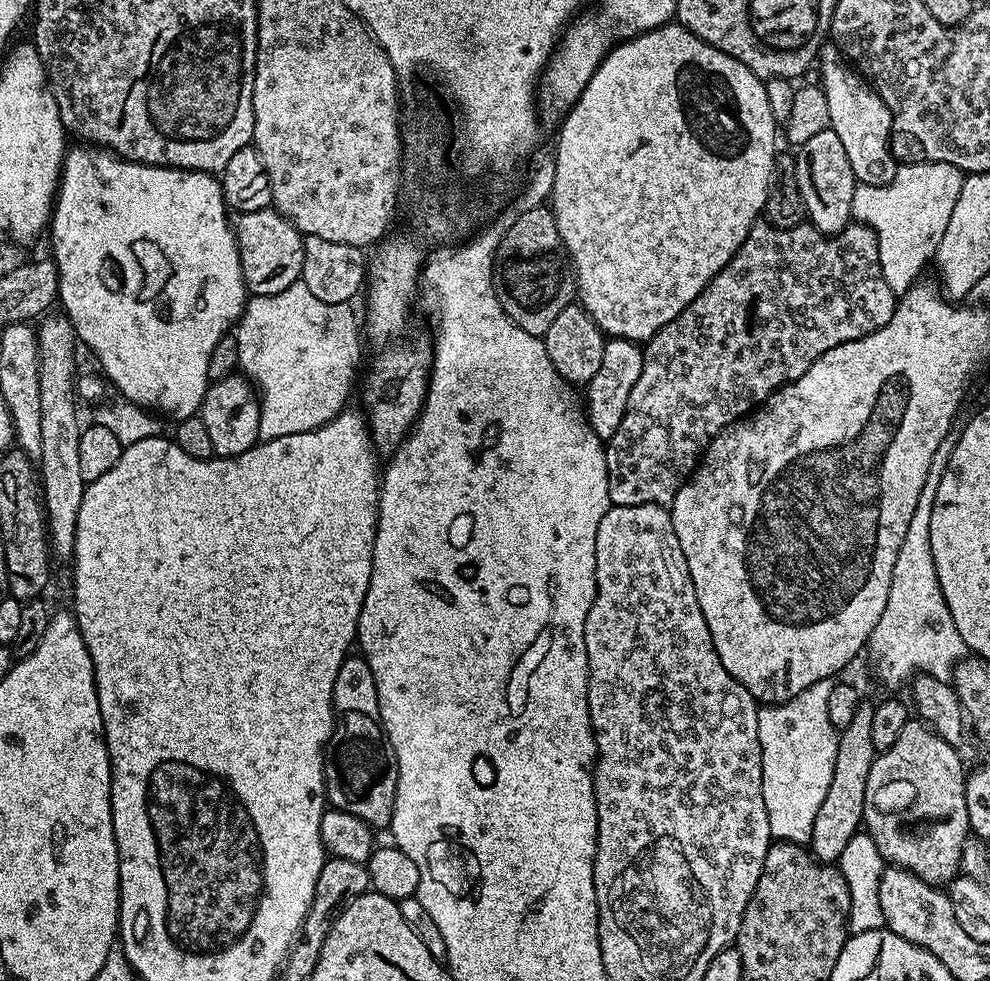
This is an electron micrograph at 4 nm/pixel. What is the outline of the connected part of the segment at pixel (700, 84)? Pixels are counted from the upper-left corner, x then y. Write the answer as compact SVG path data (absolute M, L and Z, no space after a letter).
M669 22L660 28L655 28L649 32L643 32L641 36L633 36L625 39L623 42L617 43L615 46L609 48L607 55L604 56L603 62L594 70L590 82L586 82L586 90L582 90L582 94L576 99L575 104L567 109L567 111L563 113L563 116L564 121L560 124L560 137L556 140L556 165L551 165L550 168L552 174L550 207L552 209L552 216L556 219L558 234L564 243L564 251L572 265L572 271L576 274L578 303L581 308L585 308L590 314L590 318L594 318L596 327L604 333L605 337L618 340L647 342L651 340L655 332L662 330L662 326L666 326L674 318L678 318L678 314L682 314L682 310L686 310L686 306L690 306L690 302L694 302L694 298L698 298L698 294L701 290L728 265L732 255L742 246L746 234L750 234L752 225L761 219L764 204L768 200L768 189L772 186L772 170L776 166L776 158L778 155L778 149L776 149L776 132L778 136L778 125L774 118L774 114L770 114L770 101L766 98L764 81L753 74L746 66L742 66L742 62L730 58L730 54L718 50L712 44L706 43L705 40L699 40L689 28L683 28L679 22Z

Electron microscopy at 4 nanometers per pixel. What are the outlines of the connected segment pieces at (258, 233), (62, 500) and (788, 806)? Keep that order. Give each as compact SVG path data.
M275 207L239 213L234 220L234 231L242 262L244 287L252 296L278 294L300 279L304 236L292 225L291 220L281 216Z
M45 315L36 328L40 351L38 378L42 394L42 454L38 457L38 471L42 481L51 547L57 557L60 555L68 558L72 556L78 528L78 510L82 507L82 494L86 487L86 482L82 478L82 466L78 462L78 438L82 431L80 416L76 413L78 337L67 316L52 315Z
M831 679L814 682L784 704L770 704L758 711L758 742L762 746L762 802L766 802L766 814L770 818L770 834L773 841L807 845L812 838L814 818L818 818L818 806L830 790L830 778L834 778L834 754L838 754L840 741L838 729L830 722L826 705L830 699Z

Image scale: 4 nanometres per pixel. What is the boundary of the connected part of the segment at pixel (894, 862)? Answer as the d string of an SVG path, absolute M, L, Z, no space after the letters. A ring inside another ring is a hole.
M919 718L909 719L906 726L902 726L902 734L898 734L894 746L890 746L890 750L879 753L874 762L874 766L870 766L870 778L866 778L866 802L864 803L864 822L863 827L866 833L874 840L874 845L878 846L878 853L883 860L889 865L905 868L907 872L912 872L918 878L922 878L928 884L937 886L947 886L951 884L952 879L961 871L961 860L963 858L964 845L970 839L970 829L968 827L968 815L966 814L966 764L960 759L959 751L951 748L949 744L941 736L929 728L923 720Z

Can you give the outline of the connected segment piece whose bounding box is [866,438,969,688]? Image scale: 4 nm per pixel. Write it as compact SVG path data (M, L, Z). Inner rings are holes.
M949 438L941 442L938 450L934 450L926 482L922 482L922 494L918 494L918 506L914 506L914 515L910 517L906 538L902 538L902 550L898 550L898 562L894 562L886 610L882 610L882 618L878 626L874 626L872 639L866 645L867 655L876 656L876 672L880 675L881 682L892 688L898 687L899 684L907 685L917 674L924 673L939 680L948 680L957 662L969 655L968 647L962 642L962 634L958 634L958 626L954 626L954 618L950 618L950 606L946 606L946 598L940 589L930 550L930 514L934 510L934 494L938 494L938 482L942 482L942 474L955 445L955 439Z

